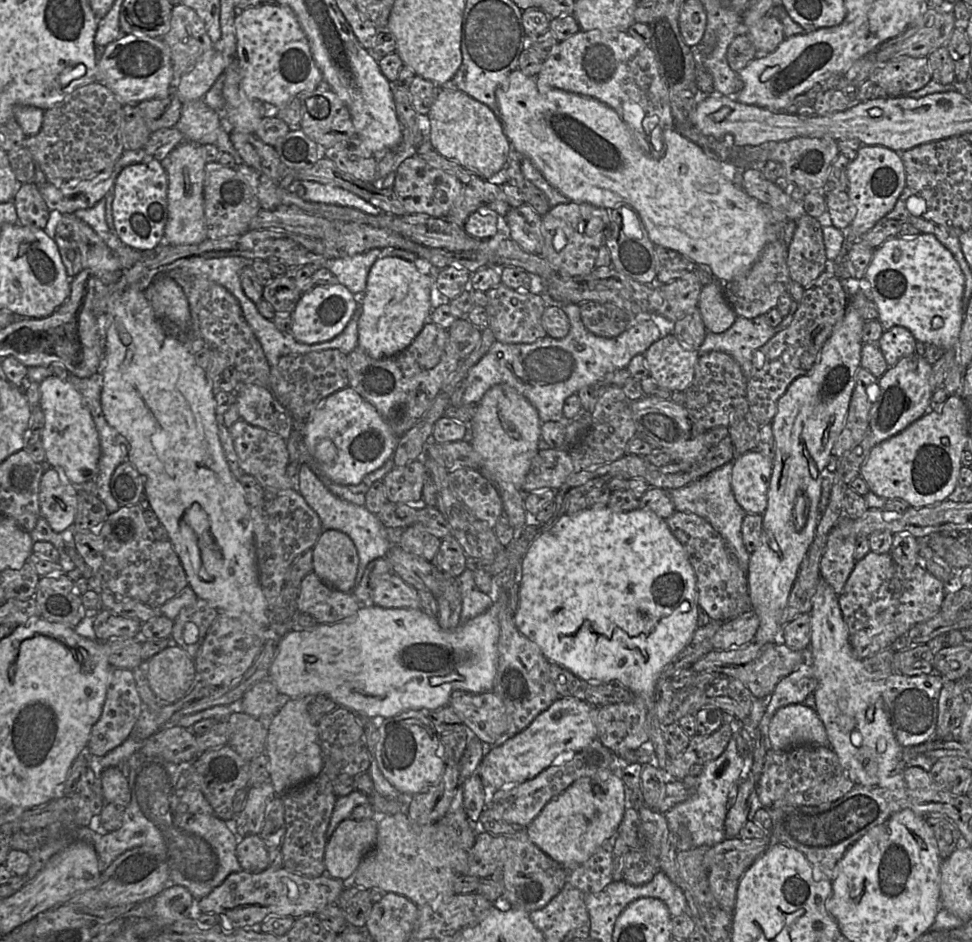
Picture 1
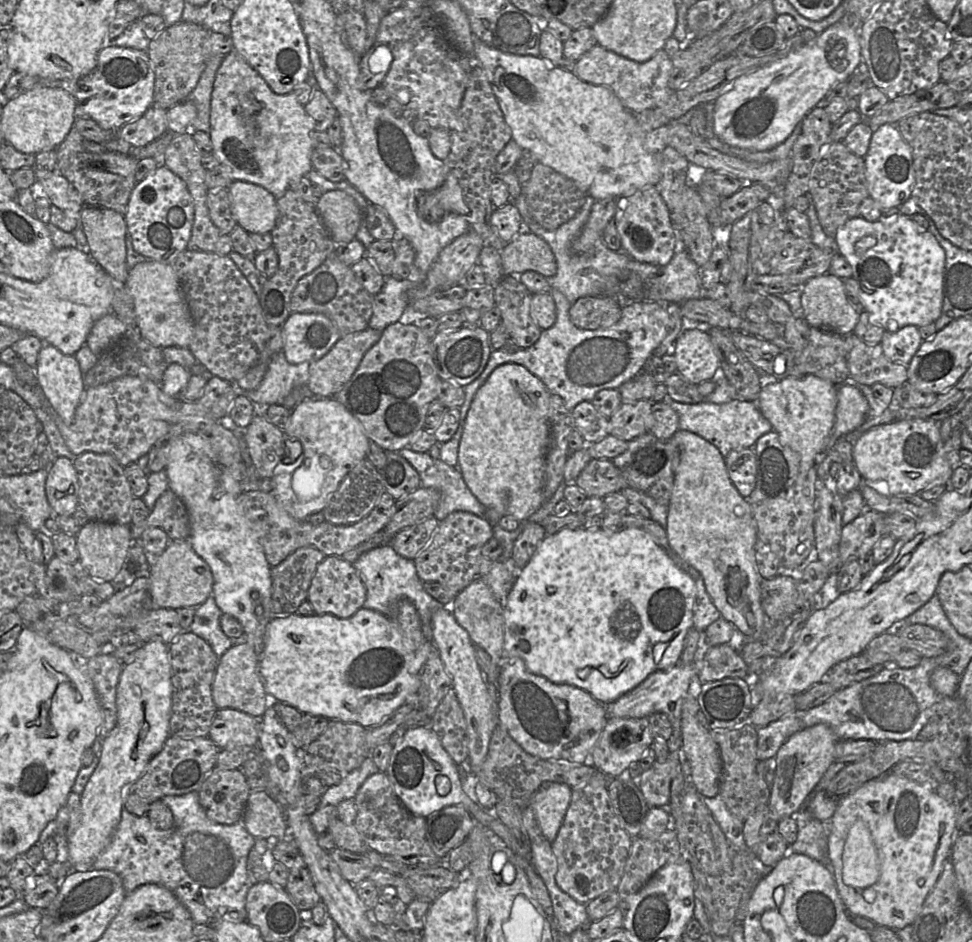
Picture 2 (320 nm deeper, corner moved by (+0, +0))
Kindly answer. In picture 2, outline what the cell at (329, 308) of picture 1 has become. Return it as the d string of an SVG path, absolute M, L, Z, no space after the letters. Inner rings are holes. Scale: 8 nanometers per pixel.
M291 313L282 330L283 353L290 364L321 359L341 337L331 319L319 313Z

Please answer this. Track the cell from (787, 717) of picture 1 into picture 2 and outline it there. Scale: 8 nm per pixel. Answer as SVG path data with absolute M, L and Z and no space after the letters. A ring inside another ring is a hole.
M817 724L794 733L780 747L775 755L775 776L771 787L769 807L779 821L786 817L794 817L805 807L817 784L835 761L834 748L839 739L831 728L825 724Z

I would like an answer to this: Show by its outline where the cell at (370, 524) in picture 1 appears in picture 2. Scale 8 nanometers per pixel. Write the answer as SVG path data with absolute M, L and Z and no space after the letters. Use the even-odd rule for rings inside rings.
M386 544L363 553L353 565L367 588L364 608L378 611L391 618L393 605L400 599L409 599L419 614L423 635L428 641L433 641L432 615L444 605L425 590L424 582L418 577L413 560L400 556L391 544Z

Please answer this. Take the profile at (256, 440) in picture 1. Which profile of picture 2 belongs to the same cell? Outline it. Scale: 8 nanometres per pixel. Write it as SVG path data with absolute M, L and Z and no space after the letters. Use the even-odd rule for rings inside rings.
M257 410L251 423L243 429L243 436L260 478L272 477L284 457L284 432Z

